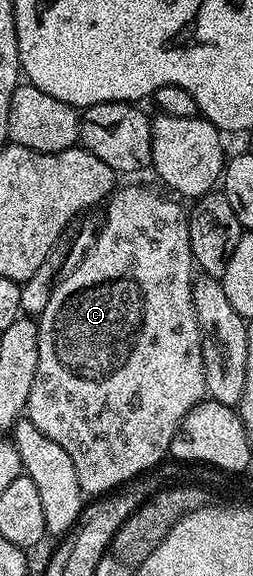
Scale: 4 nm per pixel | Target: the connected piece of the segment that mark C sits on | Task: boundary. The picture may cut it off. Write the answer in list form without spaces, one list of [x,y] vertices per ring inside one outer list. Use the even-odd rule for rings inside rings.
[[[121,185],[107,199],[104,223],[92,242],[92,247],[84,254],[84,259],[53,285],[52,295],[38,319],[38,372],[34,372],[34,385],[30,388],[26,417],[35,428],[63,449],[77,469],[78,484],[88,496],[107,494],[109,490],[155,470],[169,457],[168,449],[174,436],[184,425],[184,417],[198,403],[206,398],[206,376],[204,375],[205,341],[200,333],[198,316],[194,312],[192,288],[194,285],[194,263],[190,252],[190,228],[188,214],[179,206],[181,203],[167,193],[159,194],[148,186]]]

